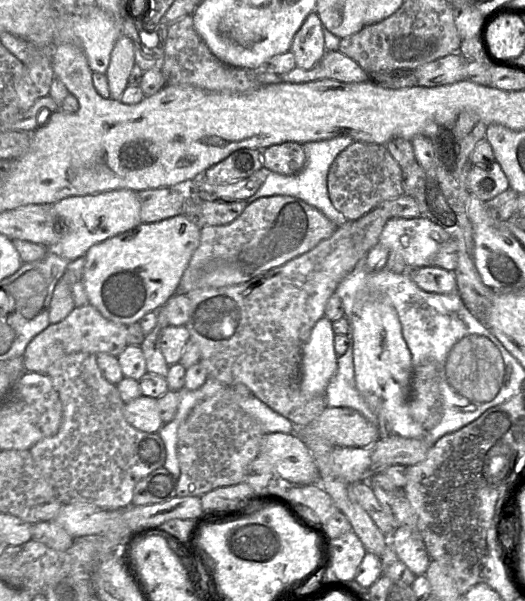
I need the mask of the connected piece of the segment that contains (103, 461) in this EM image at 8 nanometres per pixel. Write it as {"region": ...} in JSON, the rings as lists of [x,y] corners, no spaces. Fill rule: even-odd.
{"region":[[[85,352],[68,354],[54,362],[46,374],[59,394],[62,423],[54,436],[39,440],[29,449],[35,463],[56,489],[62,504],[87,503],[107,510],[130,506],[136,484],[164,466],[166,448],[163,440],[158,433],[138,430],[126,421],[123,414],[125,402],[116,385],[102,375],[96,355]]]}

